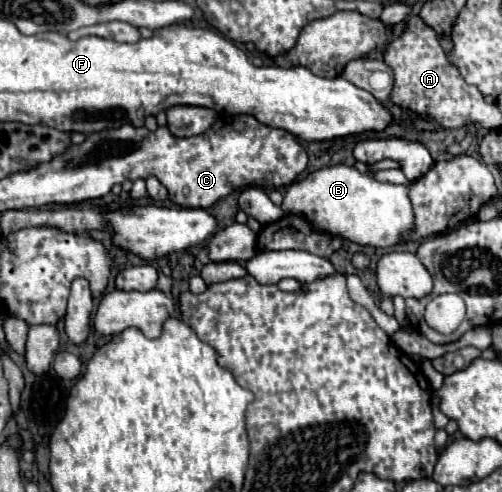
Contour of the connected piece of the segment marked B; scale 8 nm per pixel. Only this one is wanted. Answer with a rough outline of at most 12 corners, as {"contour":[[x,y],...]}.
{"contour":[[337,164],[293,182],[283,212],[363,246],[413,232],[409,184]]}

